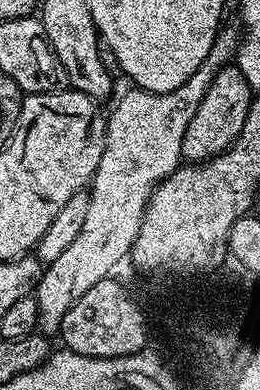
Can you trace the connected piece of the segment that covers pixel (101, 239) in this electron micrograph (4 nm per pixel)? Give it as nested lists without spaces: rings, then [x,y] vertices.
[[[225,26],[218,31],[207,58],[183,86],[170,92],[149,92],[133,86],[130,92],[116,97],[117,105],[105,121],[103,158],[88,193],[87,222],[83,222],[83,230],[79,230],[75,242],[71,242],[59,258],[48,261],[46,268],[49,269],[40,273],[35,285],[37,327],[42,333],[60,333],[63,314],[67,314],[95,282],[110,279],[114,275],[113,267],[130,255],[153,189],[182,163],[181,147],[187,122],[195,118],[195,110],[199,110],[199,102],[203,102],[203,94],[207,94],[207,86],[211,86],[219,69],[236,57],[239,32],[234,28]]]

